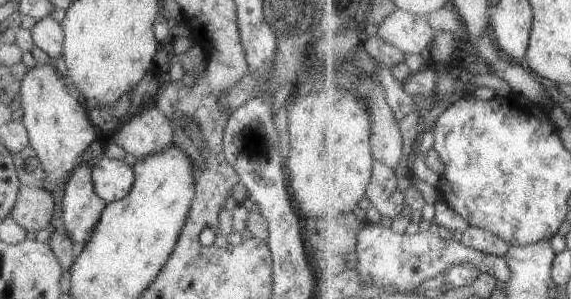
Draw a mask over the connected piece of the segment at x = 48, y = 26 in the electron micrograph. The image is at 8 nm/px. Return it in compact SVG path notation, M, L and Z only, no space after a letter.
M46 16L36 20L29 31L33 44L46 53L51 63L62 57L63 31L59 22Z

